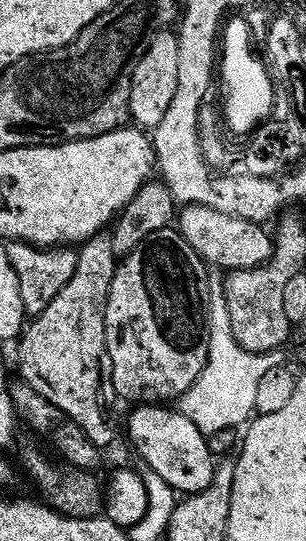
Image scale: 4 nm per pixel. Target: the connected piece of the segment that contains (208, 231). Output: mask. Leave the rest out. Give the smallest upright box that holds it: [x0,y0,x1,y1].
[179,205,273,273]

